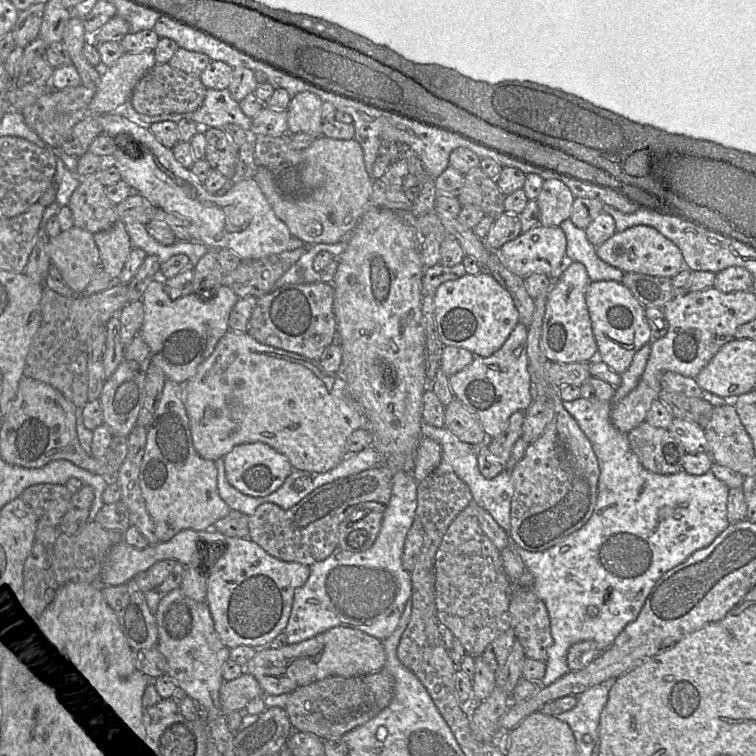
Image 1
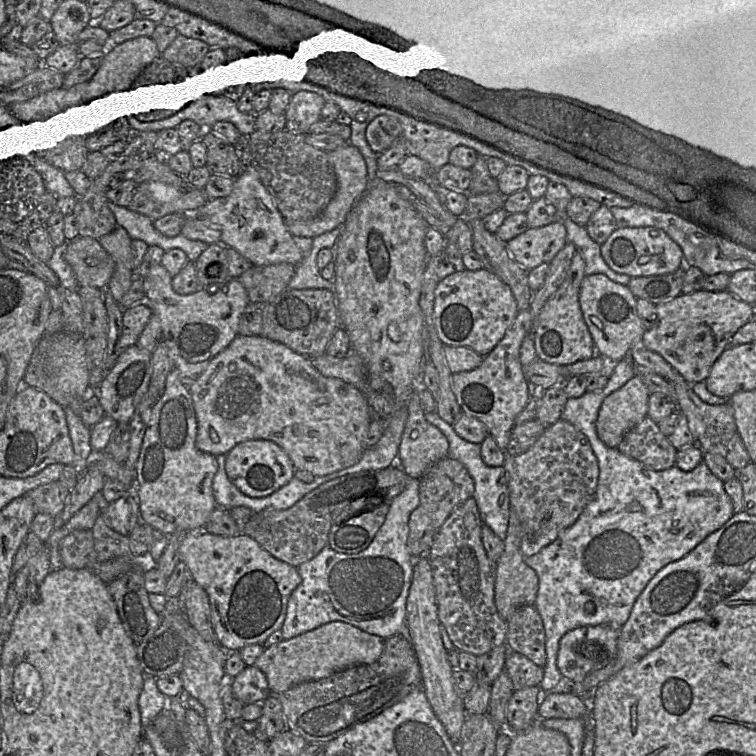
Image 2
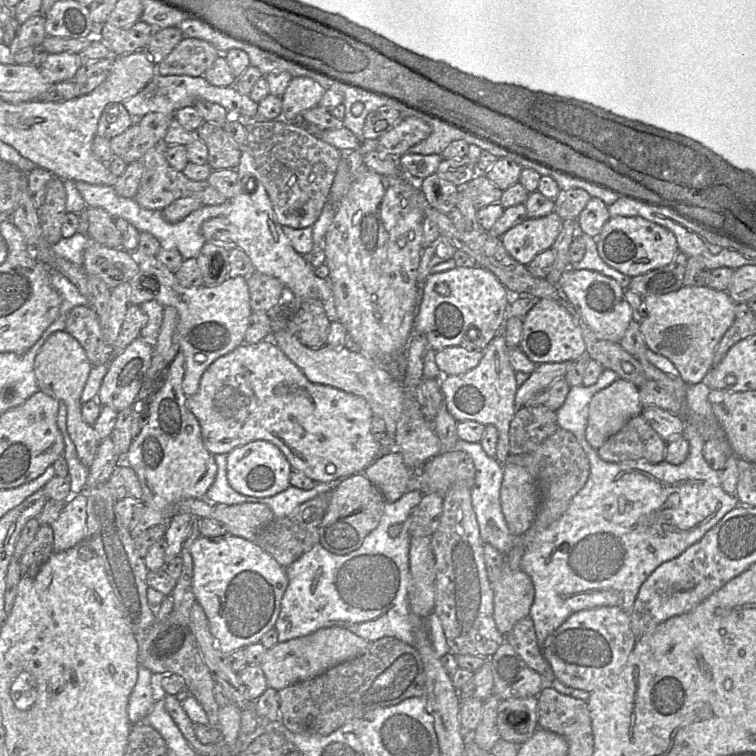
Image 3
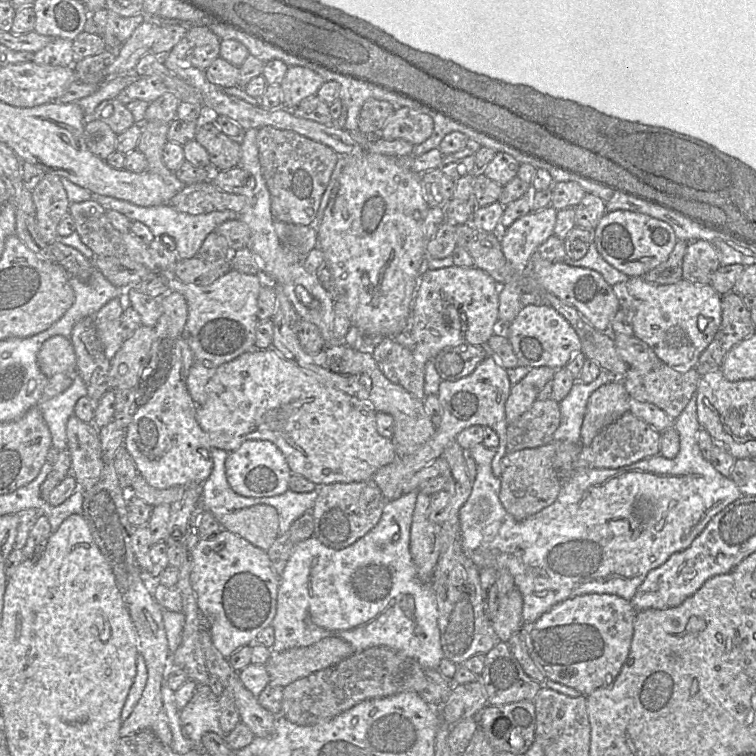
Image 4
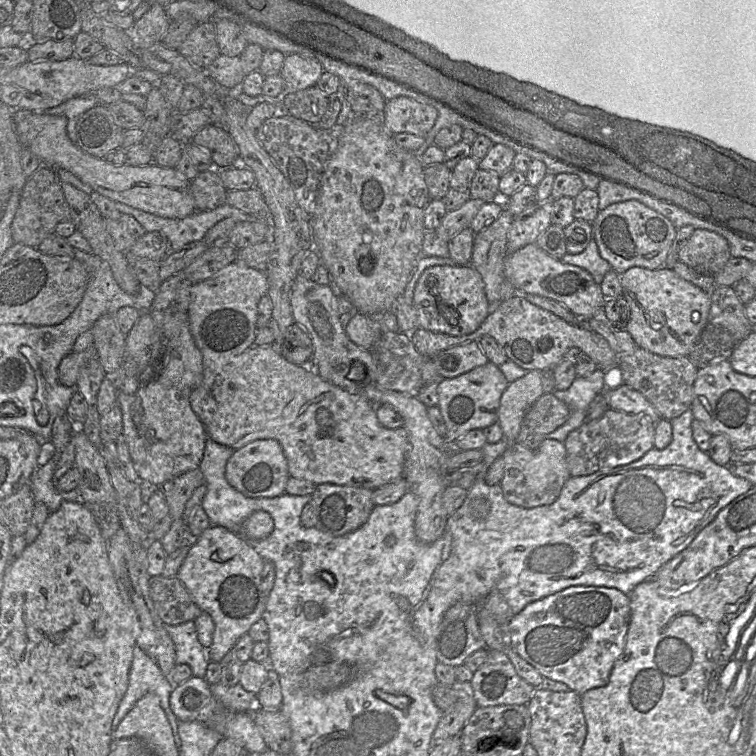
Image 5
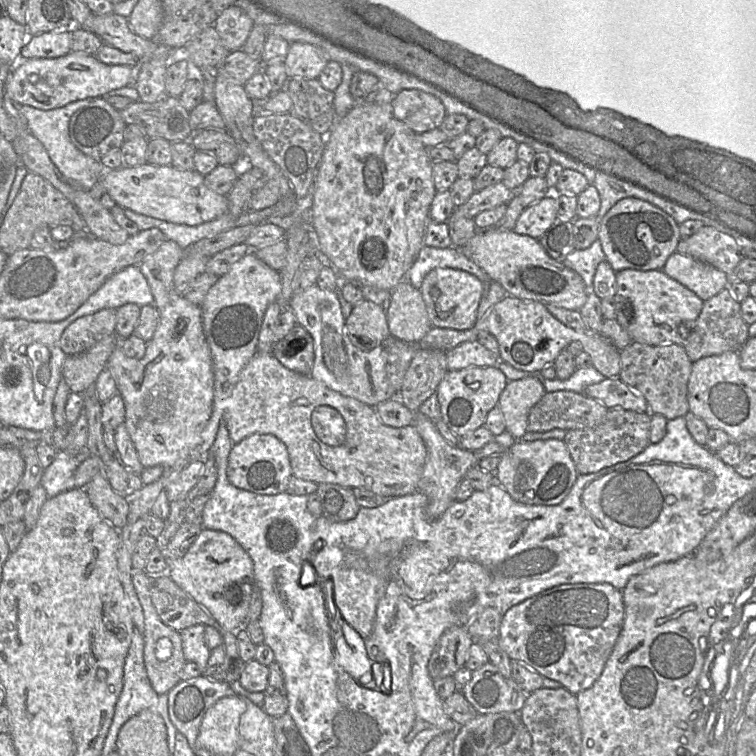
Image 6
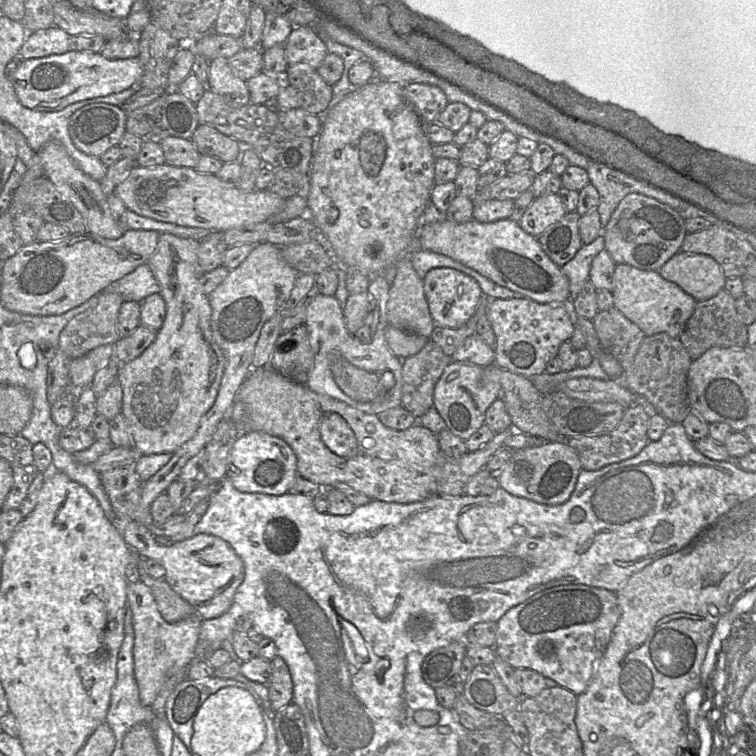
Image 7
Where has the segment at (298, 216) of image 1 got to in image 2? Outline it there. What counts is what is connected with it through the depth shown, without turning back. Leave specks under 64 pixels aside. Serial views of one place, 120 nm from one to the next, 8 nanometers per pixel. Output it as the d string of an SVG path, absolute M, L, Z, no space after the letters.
M347 142L332 151L328 151L328 154L337 178L336 193L324 211L317 217L307 221L286 222L287 229L293 237L314 239L344 223L352 208L369 188L370 181L368 179L366 162L358 148Z

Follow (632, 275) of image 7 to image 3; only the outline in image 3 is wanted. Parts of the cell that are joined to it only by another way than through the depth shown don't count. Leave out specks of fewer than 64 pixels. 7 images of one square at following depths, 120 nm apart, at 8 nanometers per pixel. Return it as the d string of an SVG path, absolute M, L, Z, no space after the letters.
M682 286L663 295L642 296L646 317L640 330L647 347L669 359L688 385L700 383L713 367L715 349L735 319L735 303L727 291L708 286Z

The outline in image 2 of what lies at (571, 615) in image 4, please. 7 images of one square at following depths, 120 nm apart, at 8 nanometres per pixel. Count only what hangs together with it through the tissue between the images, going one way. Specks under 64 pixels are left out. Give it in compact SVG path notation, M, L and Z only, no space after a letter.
M609 625L583 626L565 633L559 642L557 667L565 682L580 683L588 674L604 668L616 656L620 629Z

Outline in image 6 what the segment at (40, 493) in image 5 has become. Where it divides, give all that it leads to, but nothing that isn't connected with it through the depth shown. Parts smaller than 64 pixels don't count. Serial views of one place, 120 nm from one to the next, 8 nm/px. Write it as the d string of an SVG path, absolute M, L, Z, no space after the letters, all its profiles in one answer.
M86 450L77 454L58 451L52 464L44 469L40 481L48 498L75 488L74 472L81 461L88 456L89 454Z

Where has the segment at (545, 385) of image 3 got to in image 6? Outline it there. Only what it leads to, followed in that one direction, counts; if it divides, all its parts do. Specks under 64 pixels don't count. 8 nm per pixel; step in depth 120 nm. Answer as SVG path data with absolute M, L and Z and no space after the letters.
M535 374L508 381L498 405L505 419L506 430L516 441L526 433L530 410L545 393L541 380Z

